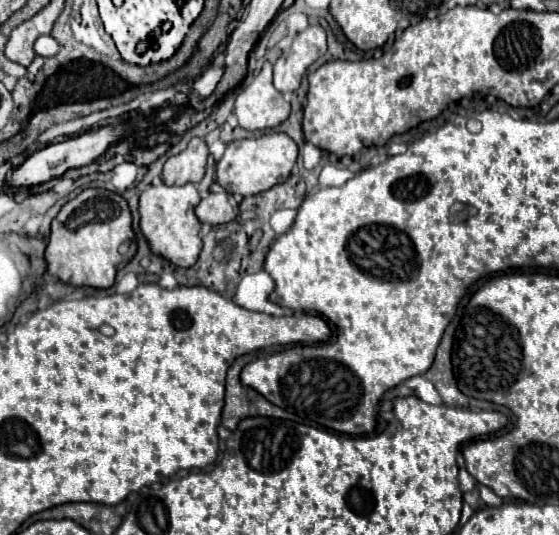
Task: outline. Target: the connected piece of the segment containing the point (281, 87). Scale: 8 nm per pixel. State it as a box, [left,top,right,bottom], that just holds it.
[273,24,327,92]

